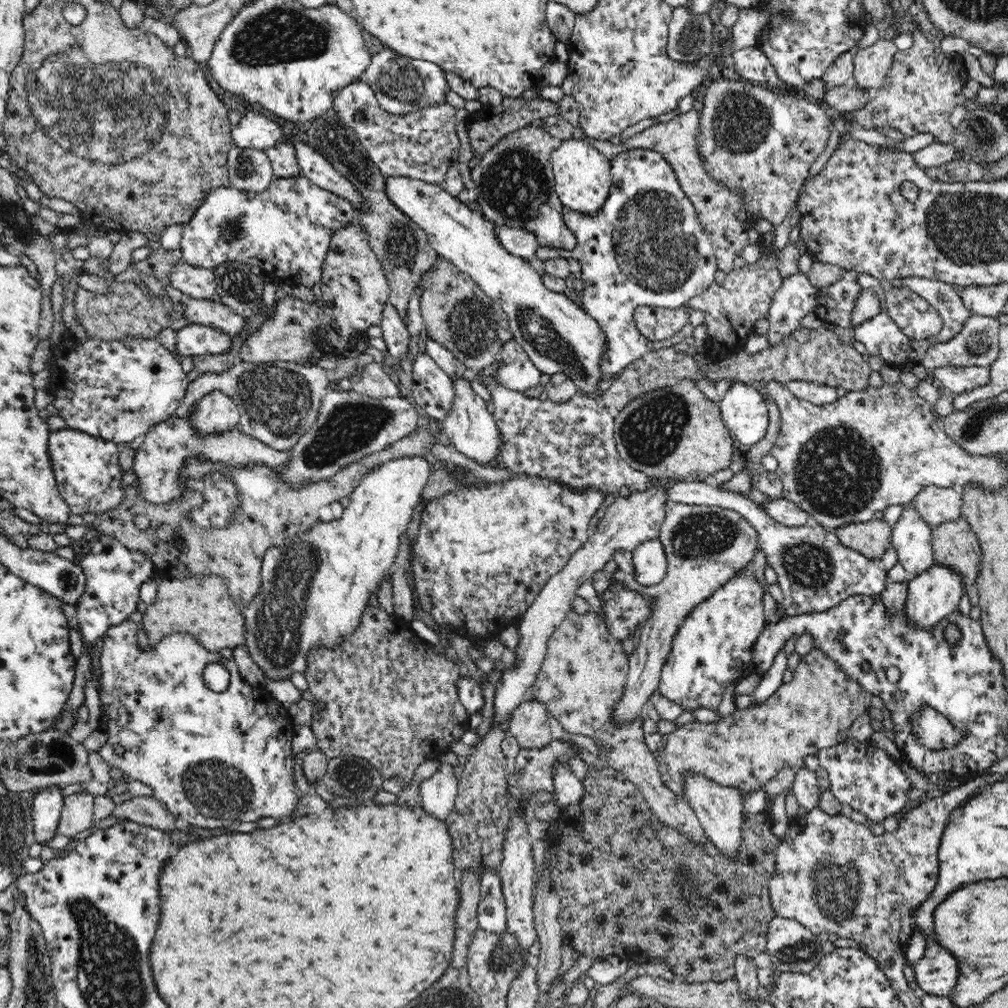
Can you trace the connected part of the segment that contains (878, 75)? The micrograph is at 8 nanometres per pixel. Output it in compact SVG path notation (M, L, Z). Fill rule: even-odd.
M883 36L874 46L859 50L853 60L851 83L855 83L862 90L880 88L885 83L897 50L893 41L884 39Z

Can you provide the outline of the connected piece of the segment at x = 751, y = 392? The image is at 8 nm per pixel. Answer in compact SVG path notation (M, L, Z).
M734 383L718 402L722 420L732 436L736 436L743 449L764 438L768 430L768 408L762 394L752 384Z

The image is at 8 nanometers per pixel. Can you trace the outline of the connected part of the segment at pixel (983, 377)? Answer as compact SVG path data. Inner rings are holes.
M940 366L932 370L931 376L938 378L947 392L953 394L962 394L990 382L990 371L982 366Z

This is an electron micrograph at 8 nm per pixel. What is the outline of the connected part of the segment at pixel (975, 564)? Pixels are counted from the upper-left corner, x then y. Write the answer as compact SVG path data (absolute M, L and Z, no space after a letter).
M963 516L958 520L942 522L931 528L931 537L935 562L957 571L971 607L978 607L979 594L974 580L980 572L982 551L969 522Z

